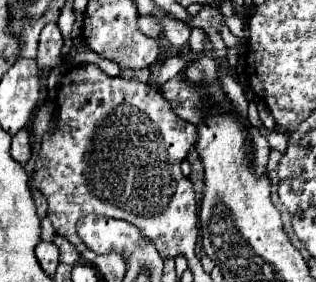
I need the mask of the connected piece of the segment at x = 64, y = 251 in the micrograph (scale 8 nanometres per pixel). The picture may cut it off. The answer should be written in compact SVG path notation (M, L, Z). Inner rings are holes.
M56 235L53 243L59 249L59 261L68 265L74 265L80 261L80 255L77 252L76 248L70 244L62 236Z

